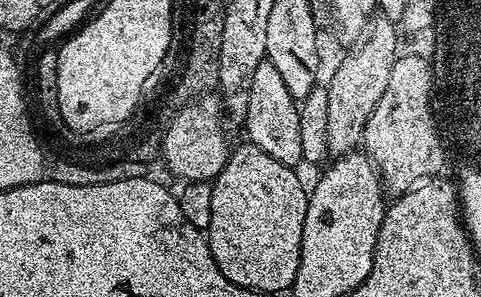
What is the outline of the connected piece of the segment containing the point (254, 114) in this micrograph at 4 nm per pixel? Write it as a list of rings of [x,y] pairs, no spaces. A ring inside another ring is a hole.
[[[267,59],[258,63],[250,87],[250,107],[246,107],[242,122],[242,128],[248,132],[247,140],[262,147],[262,151],[266,151],[266,155],[271,155],[273,159],[278,159],[278,163],[299,166],[304,161],[302,135],[298,131],[299,114],[298,102],[290,95],[290,91],[286,91],[286,83],[282,83],[274,63]]]

